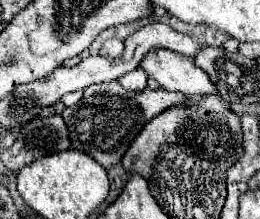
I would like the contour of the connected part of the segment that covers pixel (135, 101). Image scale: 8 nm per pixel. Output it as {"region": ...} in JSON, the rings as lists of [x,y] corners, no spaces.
{"region":[[[112,80],[112,82],[92,84],[84,88],[84,96],[80,104],[66,108],[62,112],[62,118],[68,126],[72,148],[92,156],[100,166],[110,168],[122,160],[130,142],[154,116],[162,114],[168,108],[184,106],[190,102],[192,100],[186,98],[184,94],[168,92],[164,88],[158,88],[158,90],[146,88],[142,92],[130,92],[130,90],[124,90],[118,80]]]}

